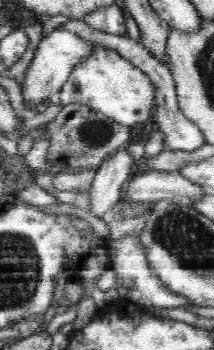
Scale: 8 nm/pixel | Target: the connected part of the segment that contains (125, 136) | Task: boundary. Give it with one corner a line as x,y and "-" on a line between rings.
71,103
64,105
54,120
23,132
16,142
20,142
22,138
31,138
33,146
37,142
46,142
46,160
52,171
91,168
96,172
107,158
131,143
131,129
129,125
121,124
99,110
81,103

